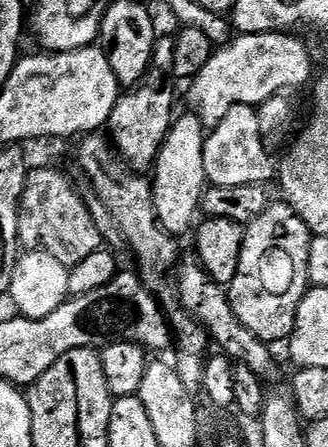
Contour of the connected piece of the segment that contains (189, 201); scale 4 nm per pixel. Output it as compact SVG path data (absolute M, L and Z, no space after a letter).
M196 114L188 115L183 117L180 115L174 119L169 137L166 138L165 145L161 147L161 153L157 156L155 171L152 173L154 176L151 176L157 216L160 217L162 226L178 238L184 237L183 234L189 227L189 231L194 227L202 211L203 197L207 191L203 164L207 129Z

